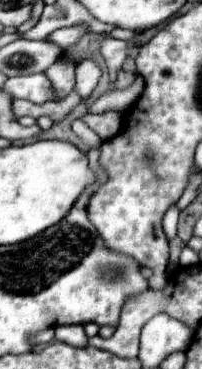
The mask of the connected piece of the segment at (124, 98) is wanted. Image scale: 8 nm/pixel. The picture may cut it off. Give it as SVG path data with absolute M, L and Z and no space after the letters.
M139 75L135 79L133 85L129 85L127 89L121 89L121 91L107 91L103 93L89 109L87 113L101 113L101 111L123 111L127 105L135 103L135 99L141 95L143 91L143 77Z

